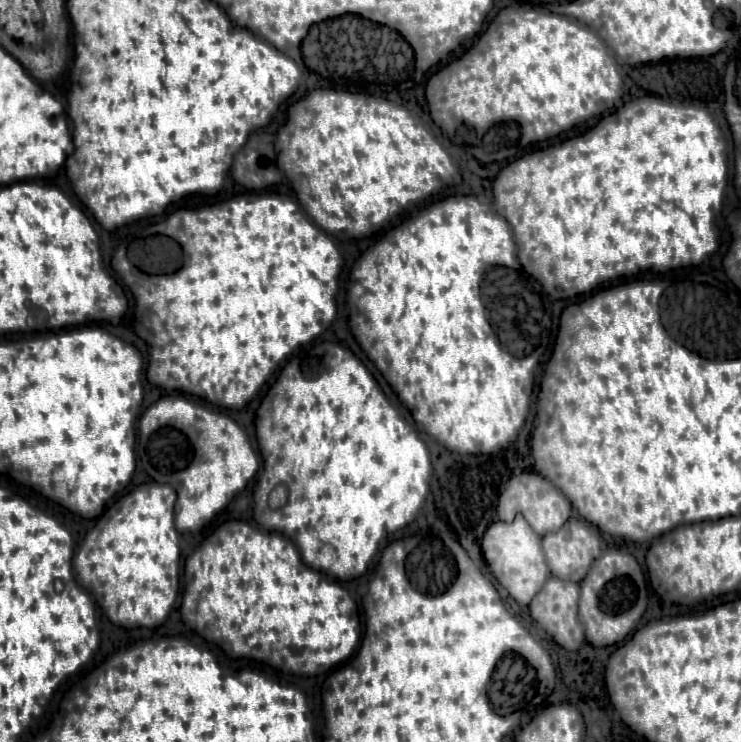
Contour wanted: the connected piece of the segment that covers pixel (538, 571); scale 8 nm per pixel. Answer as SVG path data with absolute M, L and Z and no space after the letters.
M517 515L511 523L493 521L487 527L487 533L483 535L481 549L495 579L509 591L509 595L519 605L529 605L531 599L537 595L537 591L547 581L549 567L545 563L545 555L541 549L541 537L527 525L525 517Z

